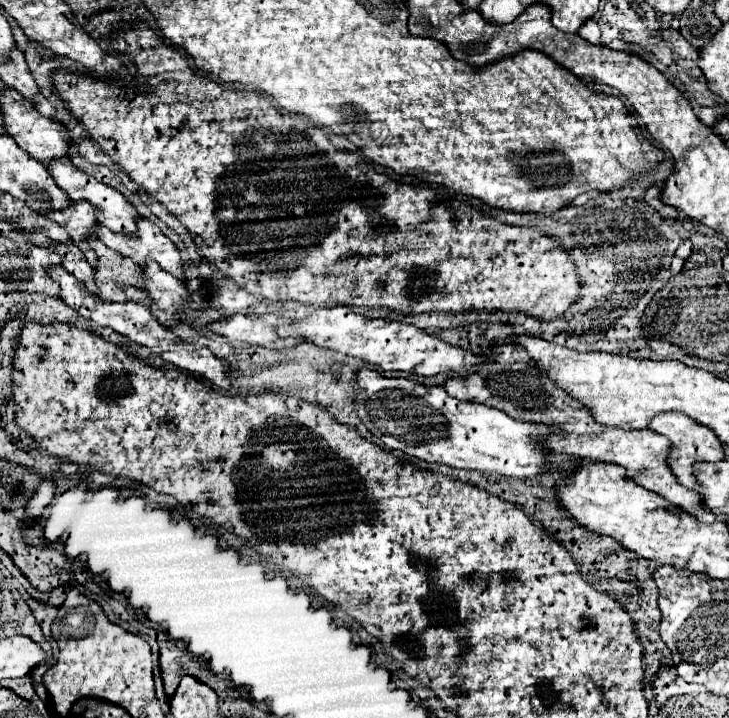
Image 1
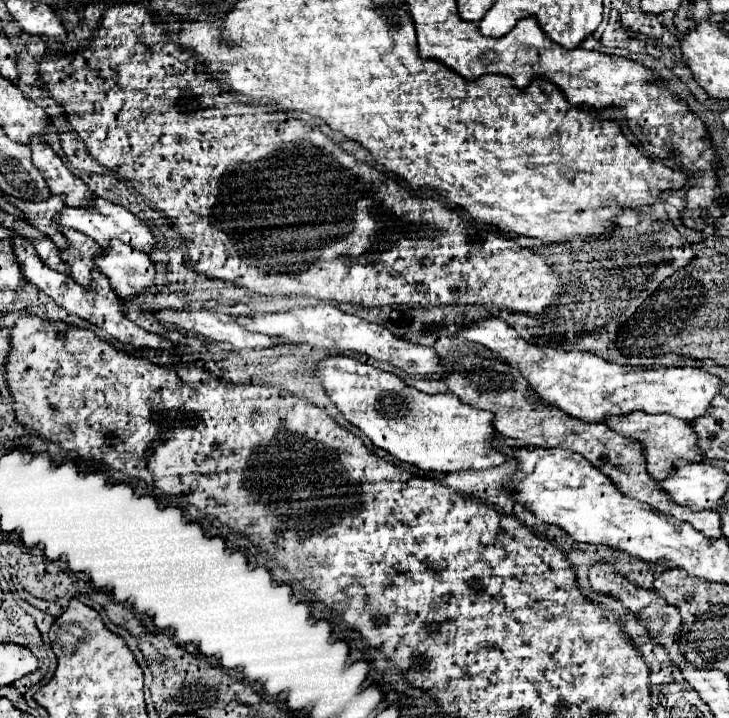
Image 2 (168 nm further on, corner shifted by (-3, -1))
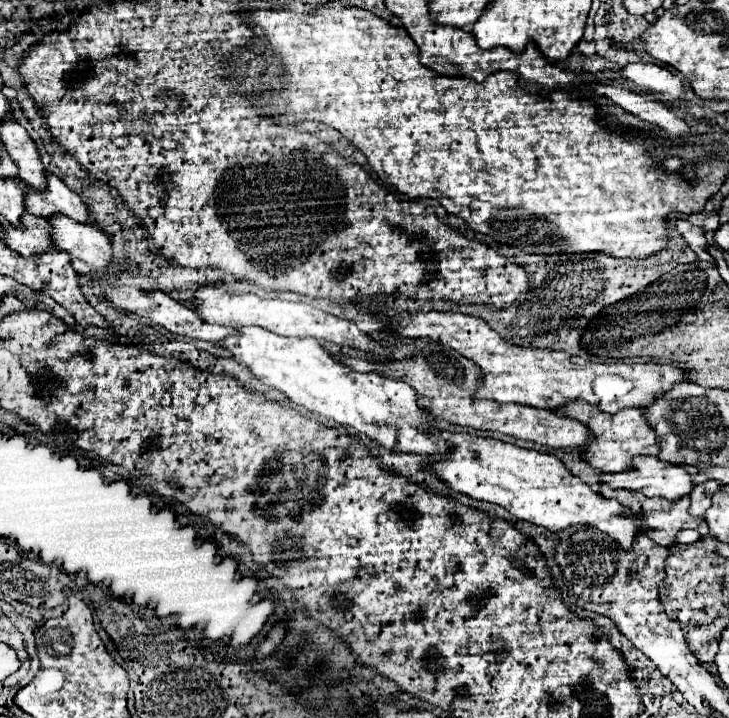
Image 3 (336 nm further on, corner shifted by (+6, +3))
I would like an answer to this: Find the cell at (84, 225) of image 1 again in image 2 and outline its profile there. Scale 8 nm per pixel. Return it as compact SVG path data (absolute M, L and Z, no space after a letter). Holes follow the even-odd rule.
M3 194L3 196L9 204L13 204L15 208L19 208L23 212L21 218L25 222L35 226L41 234L49 236L57 248L63 250L63 248L69 246L67 240L63 238L63 234L59 234L59 230L55 228L55 222L53 222L53 214L59 212L65 206L59 196L51 194L51 198L39 200L39 202L27 202L27 200L21 200L21 198L15 198L15 196L7 196L7 194Z

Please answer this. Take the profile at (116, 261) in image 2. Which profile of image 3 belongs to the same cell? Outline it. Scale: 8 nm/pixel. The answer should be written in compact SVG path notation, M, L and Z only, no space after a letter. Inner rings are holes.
M52 216L50 222L54 224L54 244L70 254L78 274L90 278L92 272L112 262L112 240L102 228L86 226L66 216Z

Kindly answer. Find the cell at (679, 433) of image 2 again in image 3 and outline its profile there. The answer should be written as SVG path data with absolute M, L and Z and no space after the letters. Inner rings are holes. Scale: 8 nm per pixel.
M572 402L566 410L560 410L560 414L576 418L592 430L594 440L586 450L586 460L596 472L624 472L632 468L634 456L658 456L658 452L662 450L656 440L654 428L648 424L648 418L640 408L626 408L616 414L606 414L596 406L590 406L588 402Z

